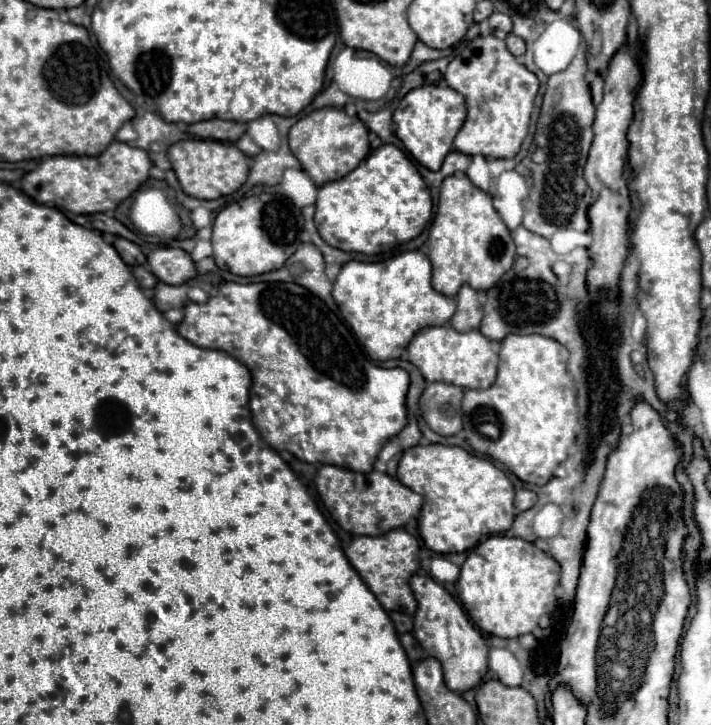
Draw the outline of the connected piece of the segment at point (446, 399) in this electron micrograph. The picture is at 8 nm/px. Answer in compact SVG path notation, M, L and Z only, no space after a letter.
M429 383L419 397L419 409L425 423L439 435L461 431L463 389L451 383Z

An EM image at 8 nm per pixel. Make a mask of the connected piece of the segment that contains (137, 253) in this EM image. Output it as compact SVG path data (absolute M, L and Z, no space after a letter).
M117 237L115 239L115 243L113 243L113 247L117 249L117 253L121 255L121 259L127 263L127 265L143 265L147 259L145 259L145 255L141 253L141 249L133 243L133 241L129 241L129 239L123 239L123 237Z

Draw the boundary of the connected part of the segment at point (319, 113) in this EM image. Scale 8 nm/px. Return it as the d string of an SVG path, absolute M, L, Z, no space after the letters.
M323 107L301 117L289 129L289 147L315 185L321 185L329 179L341 179L341 175L353 171L353 167L357 167L357 163L369 155L369 131L359 117L347 115L343 109Z

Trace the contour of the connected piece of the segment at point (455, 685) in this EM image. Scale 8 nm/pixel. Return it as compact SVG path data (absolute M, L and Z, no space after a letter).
M413 575L411 577L411 589L417 599L417 611L415 611L415 627L413 633L421 647L427 651L427 655L435 657L443 665L445 683L451 691L463 693L467 689L473 689L487 673L487 653L489 647L481 633L471 625L461 605L429 575Z

